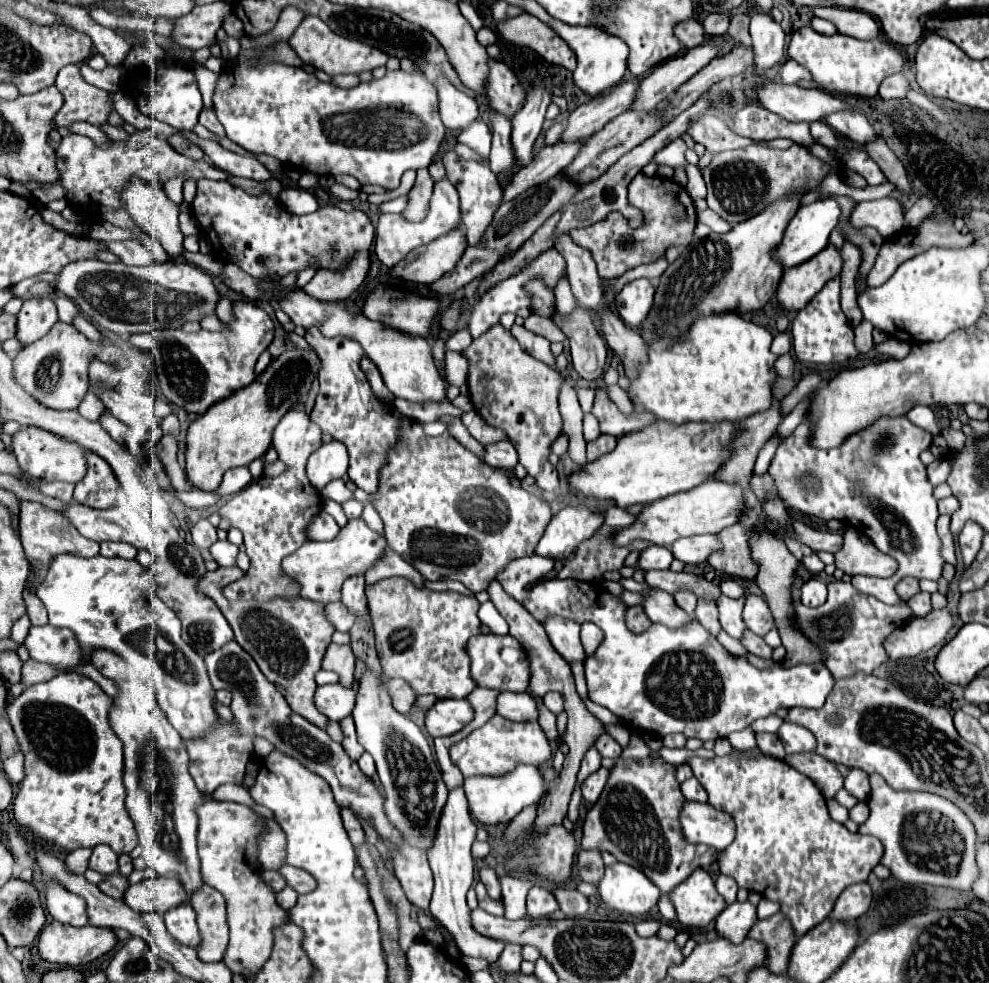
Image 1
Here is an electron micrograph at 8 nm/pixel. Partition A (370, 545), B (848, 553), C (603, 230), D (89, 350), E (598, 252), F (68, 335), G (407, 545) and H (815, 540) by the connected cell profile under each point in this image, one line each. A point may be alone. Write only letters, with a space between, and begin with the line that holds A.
A
B
C E
D F
G
H

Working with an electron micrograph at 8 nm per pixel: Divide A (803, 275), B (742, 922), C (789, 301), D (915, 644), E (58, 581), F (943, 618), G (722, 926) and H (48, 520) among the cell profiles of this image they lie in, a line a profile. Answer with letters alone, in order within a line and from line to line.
A C
B G
D F
E
H

